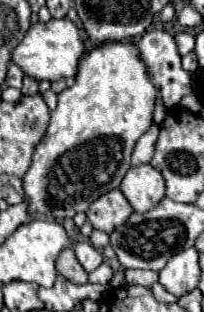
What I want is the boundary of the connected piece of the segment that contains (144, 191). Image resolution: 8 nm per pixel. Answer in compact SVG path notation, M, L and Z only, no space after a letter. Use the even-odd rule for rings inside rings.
M144 164L144 166L130 168L126 172L120 184L120 190L130 202L130 206L134 208L134 212L144 214L160 204L160 200L164 198L166 186L164 186L162 174L150 164Z

